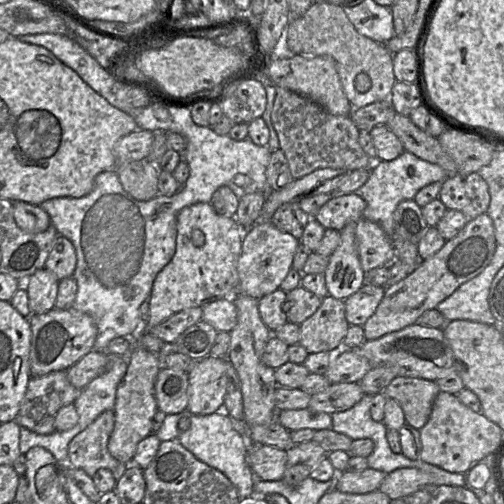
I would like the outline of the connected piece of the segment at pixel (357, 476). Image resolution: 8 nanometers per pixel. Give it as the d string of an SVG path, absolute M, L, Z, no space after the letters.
M372 468L345 471L337 475L335 489L349 494L366 494L378 490L386 475Z

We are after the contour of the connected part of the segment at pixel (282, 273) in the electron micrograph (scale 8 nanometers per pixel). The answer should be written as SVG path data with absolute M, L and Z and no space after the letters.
M271 221L254 224L245 230L237 264L239 277L237 293L259 300L279 289L292 268L294 255L300 242L293 235L278 229Z

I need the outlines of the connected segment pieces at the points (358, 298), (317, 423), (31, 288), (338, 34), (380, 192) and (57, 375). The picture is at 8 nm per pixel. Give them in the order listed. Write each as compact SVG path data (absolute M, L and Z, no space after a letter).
M365 283L356 293L345 299L345 316L349 325L363 326L375 313L385 290L385 287Z
M309 408L277 411L277 421L287 430L313 429L315 431L331 429L331 414L316 412Z
M41 268L24 281L31 314L43 314L55 308L59 279L51 271Z
M313 2L302 16L291 18L286 27L286 42L297 55L332 57L343 91L353 108L389 99L397 82L393 70L394 54L384 44L360 34L339 5Z
M404 151L391 161L375 161L369 179L356 192L366 202L362 217L379 224L392 240L394 211L398 204L405 200L414 199L423 187L434 182L443 182L447 177L448 174L439 165L422 160L408 151Z
M54 371L40 377L30 377L20 410L13 421L37 434L56 431L55 417L66 405L73 404L82 389L73 386L67 371Z

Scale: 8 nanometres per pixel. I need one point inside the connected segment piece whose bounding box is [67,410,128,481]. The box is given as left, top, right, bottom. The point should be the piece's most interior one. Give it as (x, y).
(88, 450)

